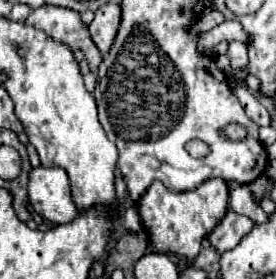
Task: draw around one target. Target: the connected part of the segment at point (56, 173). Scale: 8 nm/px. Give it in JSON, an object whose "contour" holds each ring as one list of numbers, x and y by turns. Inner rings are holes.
{"contour":[[37,166,29,172,29,202,51,224,67,224,79,210,71,200,67,172,59,166]]}

